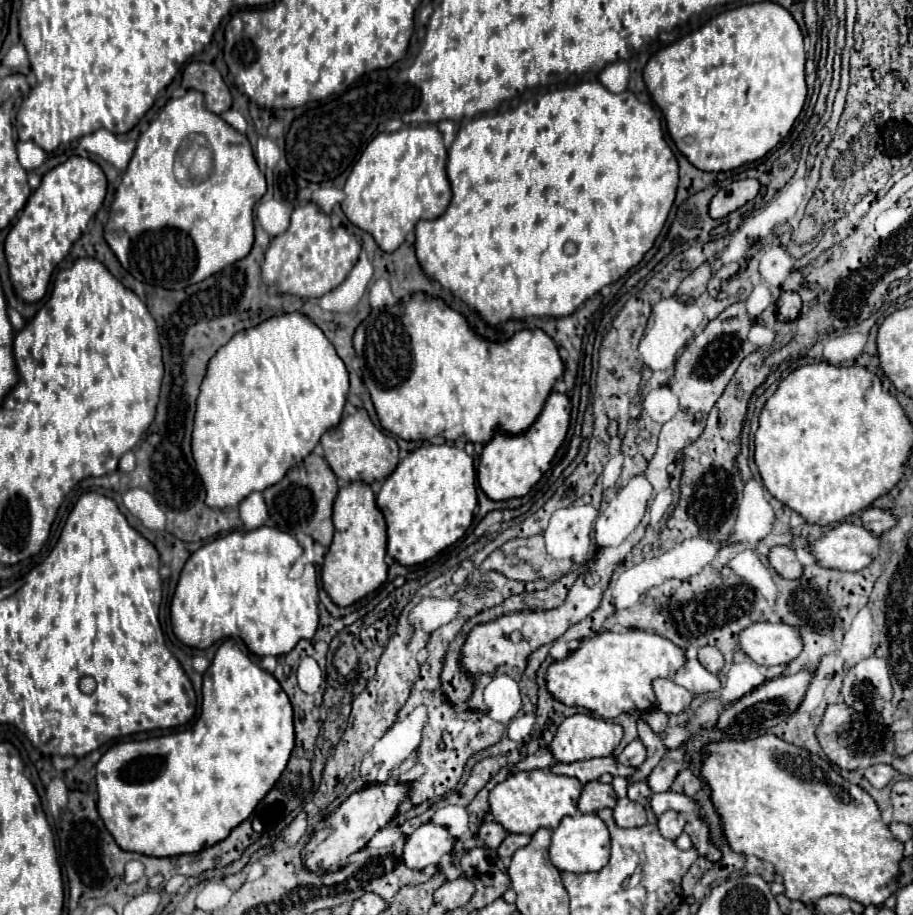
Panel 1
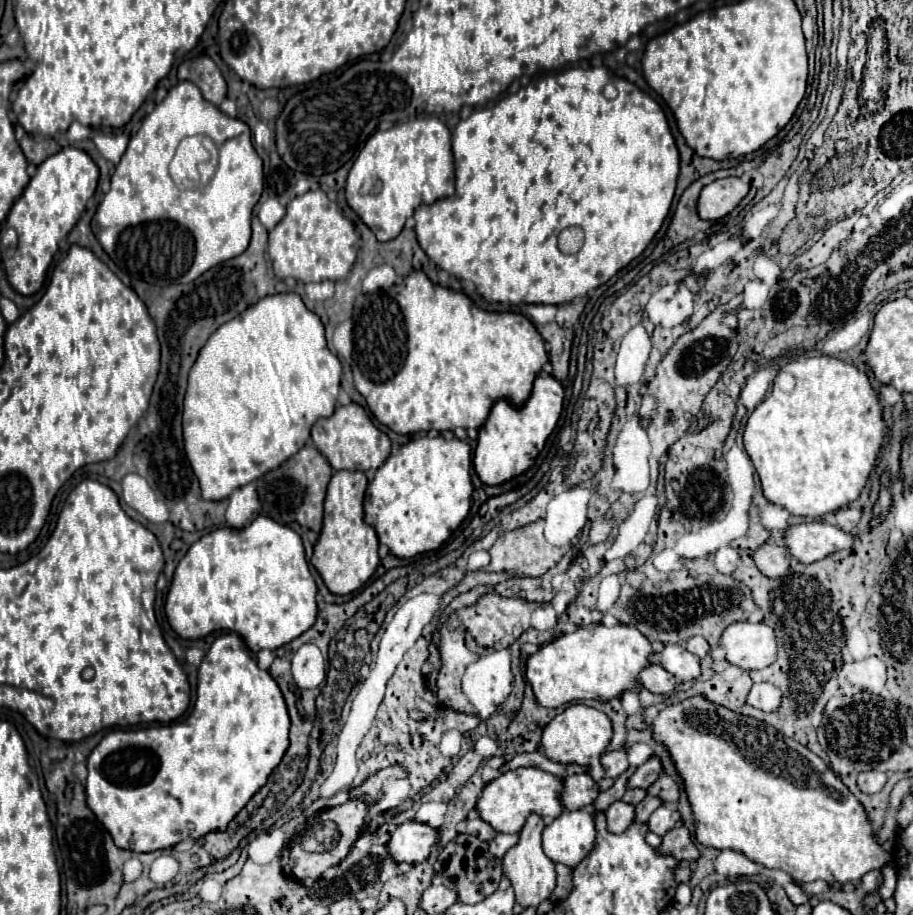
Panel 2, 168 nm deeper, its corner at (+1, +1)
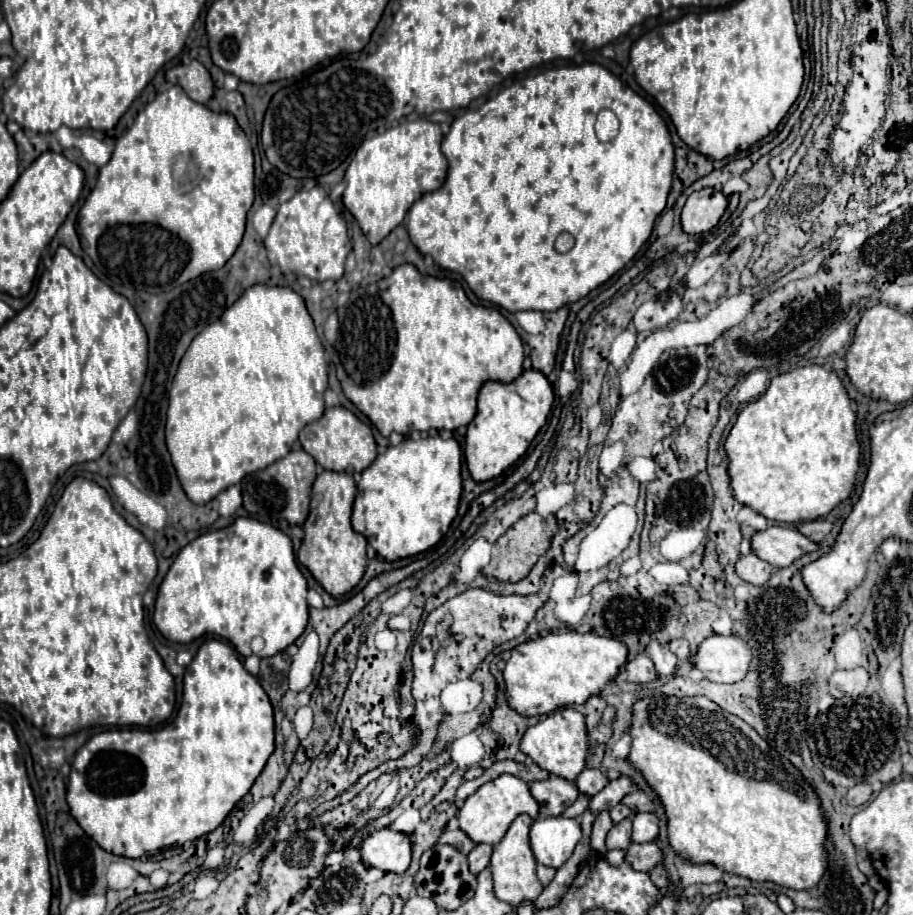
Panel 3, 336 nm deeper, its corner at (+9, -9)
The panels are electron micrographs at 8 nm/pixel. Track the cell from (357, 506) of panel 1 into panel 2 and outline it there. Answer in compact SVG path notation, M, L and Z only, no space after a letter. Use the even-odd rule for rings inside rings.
M350 470L336 472L328 484L328 494L324 502L324 526L314 546L312 566L318 570L328 590L338 596L346 596L360 590L374 576L380 564L376 530L364 522L366 486L366 476L362 472Z

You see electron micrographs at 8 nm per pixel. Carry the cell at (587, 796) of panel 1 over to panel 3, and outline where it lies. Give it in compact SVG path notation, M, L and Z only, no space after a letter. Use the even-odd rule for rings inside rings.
M550 774L546 780L532 782L530 792L538 802L542 816L560 816L564 808L574 804L574 800L578 798L574 784L554 774Z

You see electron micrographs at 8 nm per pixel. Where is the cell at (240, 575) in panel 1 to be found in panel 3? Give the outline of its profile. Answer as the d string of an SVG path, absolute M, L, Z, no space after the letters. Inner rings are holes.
M242 516L226 528L200 534L180 550L158 588L152 620L164 638L172 642L186 644L202 634L216 634L224 640L230 640L230 644L242 656L250 656L252 638L262 636L266 646L260 650L260 658L266 658L282 652L304 632L308 622L306 592L306 578L296 564L292 540L272 524Z

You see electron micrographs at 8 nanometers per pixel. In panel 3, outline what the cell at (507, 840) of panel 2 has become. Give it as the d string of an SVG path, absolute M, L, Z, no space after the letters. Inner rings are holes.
M478 844L470 854L468 854L468 866L472 874L480 874L488 862L490 862L490 854L492 854L492 846L488 844Z

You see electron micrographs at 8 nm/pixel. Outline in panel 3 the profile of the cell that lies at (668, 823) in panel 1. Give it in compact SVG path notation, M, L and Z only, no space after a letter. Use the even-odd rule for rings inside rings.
M634 814L632 820L632 842L652 842L658 834L658 818L654 814Z

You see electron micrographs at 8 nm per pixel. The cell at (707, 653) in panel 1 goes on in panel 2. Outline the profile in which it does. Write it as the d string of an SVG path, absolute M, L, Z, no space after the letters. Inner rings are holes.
M696 636L694 640L688 640L688 642L686 642L686 648L688 648L692 654L696 654L698 658L706 658L708 652L710 652L710 646L708 646L706 640L702 640L702 636Z

